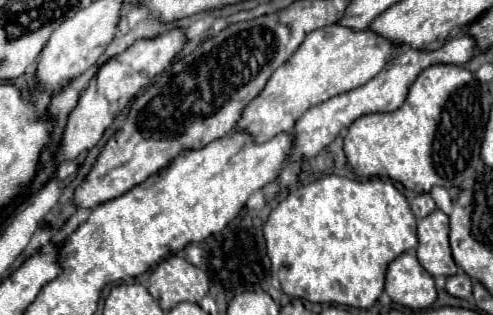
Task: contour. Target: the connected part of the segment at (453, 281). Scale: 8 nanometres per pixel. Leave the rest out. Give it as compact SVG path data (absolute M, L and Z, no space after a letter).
M465 272L449 276L445 290L455 298L469 298L471 296L471 278Z

